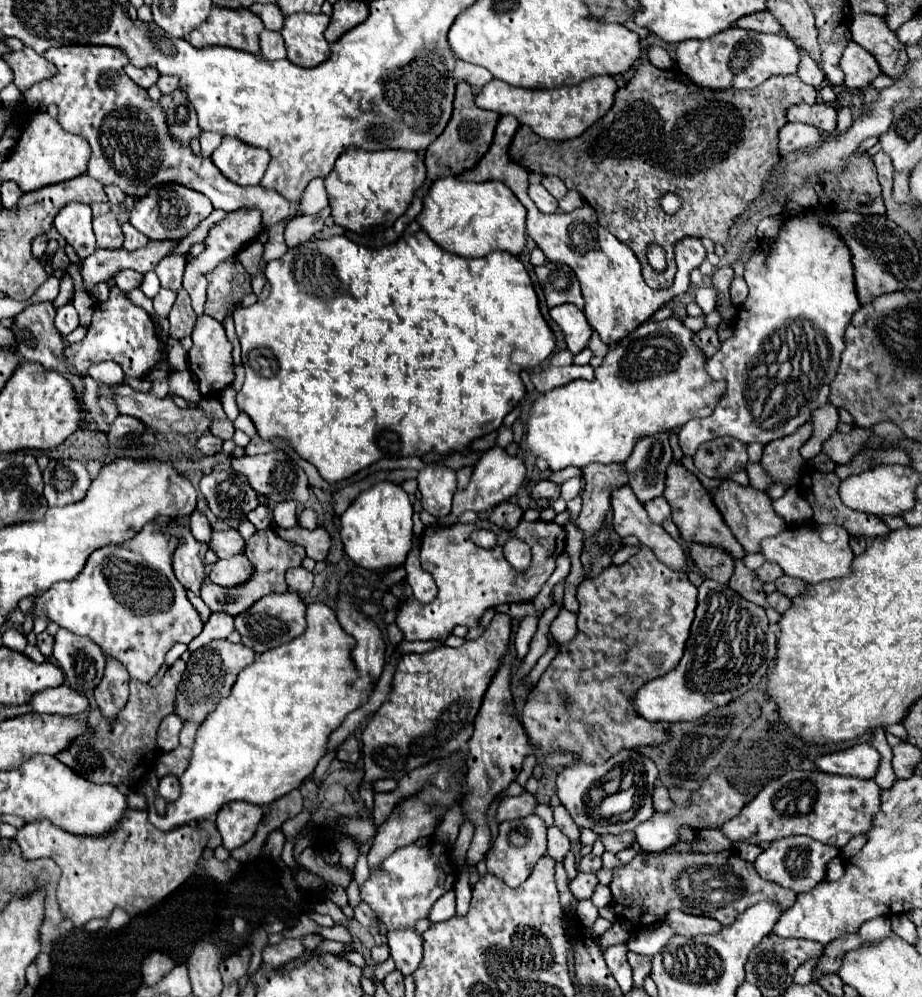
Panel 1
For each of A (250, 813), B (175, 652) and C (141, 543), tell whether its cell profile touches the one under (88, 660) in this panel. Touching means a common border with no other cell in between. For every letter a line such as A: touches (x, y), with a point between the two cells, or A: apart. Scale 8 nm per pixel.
A: apart
B: apart
C: touches (85, 637)

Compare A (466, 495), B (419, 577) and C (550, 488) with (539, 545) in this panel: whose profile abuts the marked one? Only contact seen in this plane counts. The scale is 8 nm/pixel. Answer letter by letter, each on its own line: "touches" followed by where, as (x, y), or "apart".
A: touches (447, 524)
B: touches (433, 579)
C: apart

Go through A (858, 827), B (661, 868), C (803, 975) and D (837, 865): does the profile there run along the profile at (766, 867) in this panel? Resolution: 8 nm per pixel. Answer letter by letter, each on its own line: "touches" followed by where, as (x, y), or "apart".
A: touches (809, 837)
B: touches (771, 880)
C: apart
D: touches (827, 864)

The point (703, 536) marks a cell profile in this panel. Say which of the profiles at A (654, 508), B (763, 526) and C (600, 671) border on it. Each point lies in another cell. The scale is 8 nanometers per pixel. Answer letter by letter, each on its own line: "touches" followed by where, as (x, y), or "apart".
A: touches (669, 505)
B: touches (727, 524)
C: apart

